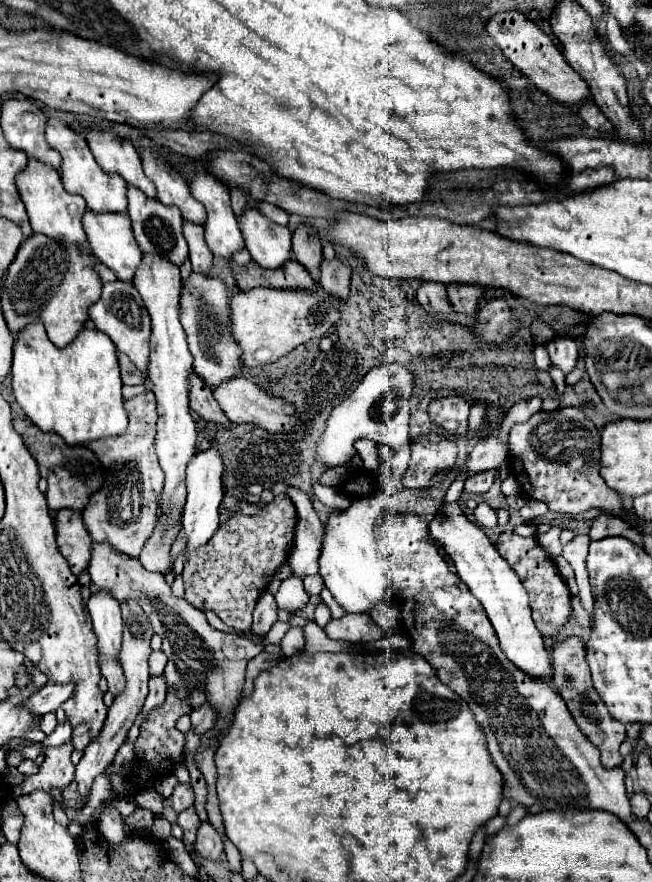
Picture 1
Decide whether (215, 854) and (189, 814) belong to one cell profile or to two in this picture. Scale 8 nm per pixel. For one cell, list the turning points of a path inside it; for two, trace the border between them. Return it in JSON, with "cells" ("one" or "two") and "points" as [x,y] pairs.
{"cells":"two","points":[[192,849],[193,844],[195,843],[195,838],[197,835],[197,830],[200,822]]}

